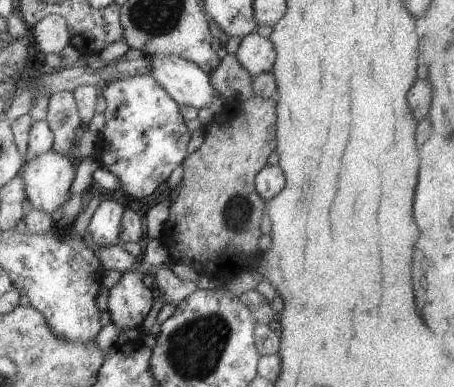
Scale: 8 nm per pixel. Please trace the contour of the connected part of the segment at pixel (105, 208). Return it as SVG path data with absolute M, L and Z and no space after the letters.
M107 199L98 204L87 225L93 242L103 247L119 244L120 219L123 209L123 205L113 199Z

